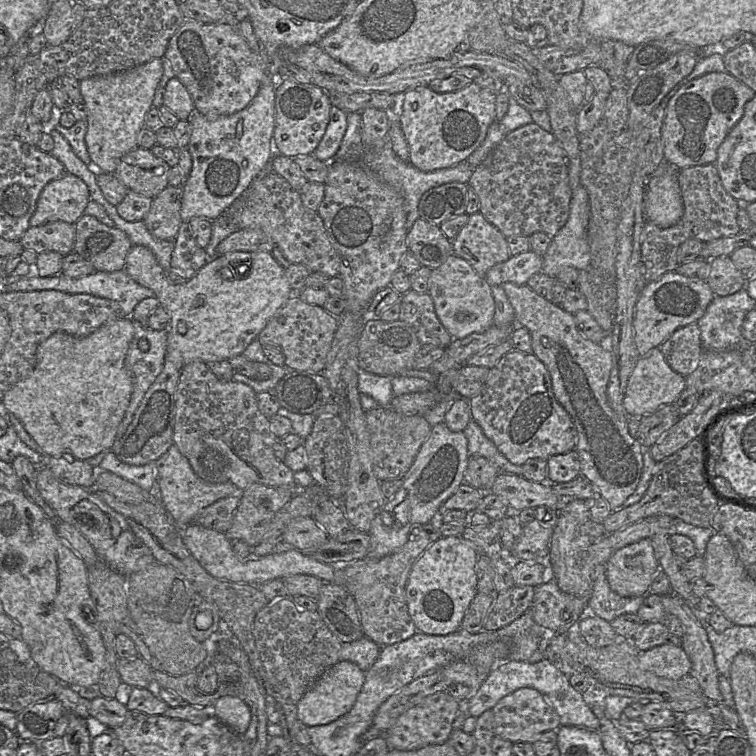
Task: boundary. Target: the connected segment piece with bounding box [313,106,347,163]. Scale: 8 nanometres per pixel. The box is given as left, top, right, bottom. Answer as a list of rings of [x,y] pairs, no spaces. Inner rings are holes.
[[[332,106],[326,131],[313,155],[325,162],[334,161],[347,129],[347,113]]]

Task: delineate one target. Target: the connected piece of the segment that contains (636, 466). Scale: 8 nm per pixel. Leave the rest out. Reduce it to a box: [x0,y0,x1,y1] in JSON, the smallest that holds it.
[501,282,643,511]

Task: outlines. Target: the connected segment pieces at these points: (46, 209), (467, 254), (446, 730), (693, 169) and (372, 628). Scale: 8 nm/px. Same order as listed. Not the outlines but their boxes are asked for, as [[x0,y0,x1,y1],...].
[[30,173,90,226],[452,212,510,276],[383,691,460,751],[678,164,740,242],[344,516,442,646]]

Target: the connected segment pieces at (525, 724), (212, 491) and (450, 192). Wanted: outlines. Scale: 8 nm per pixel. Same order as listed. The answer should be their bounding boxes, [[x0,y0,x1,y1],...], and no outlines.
[[492,688,560,743],[155,444,242,528],[418,182,469,226]]

